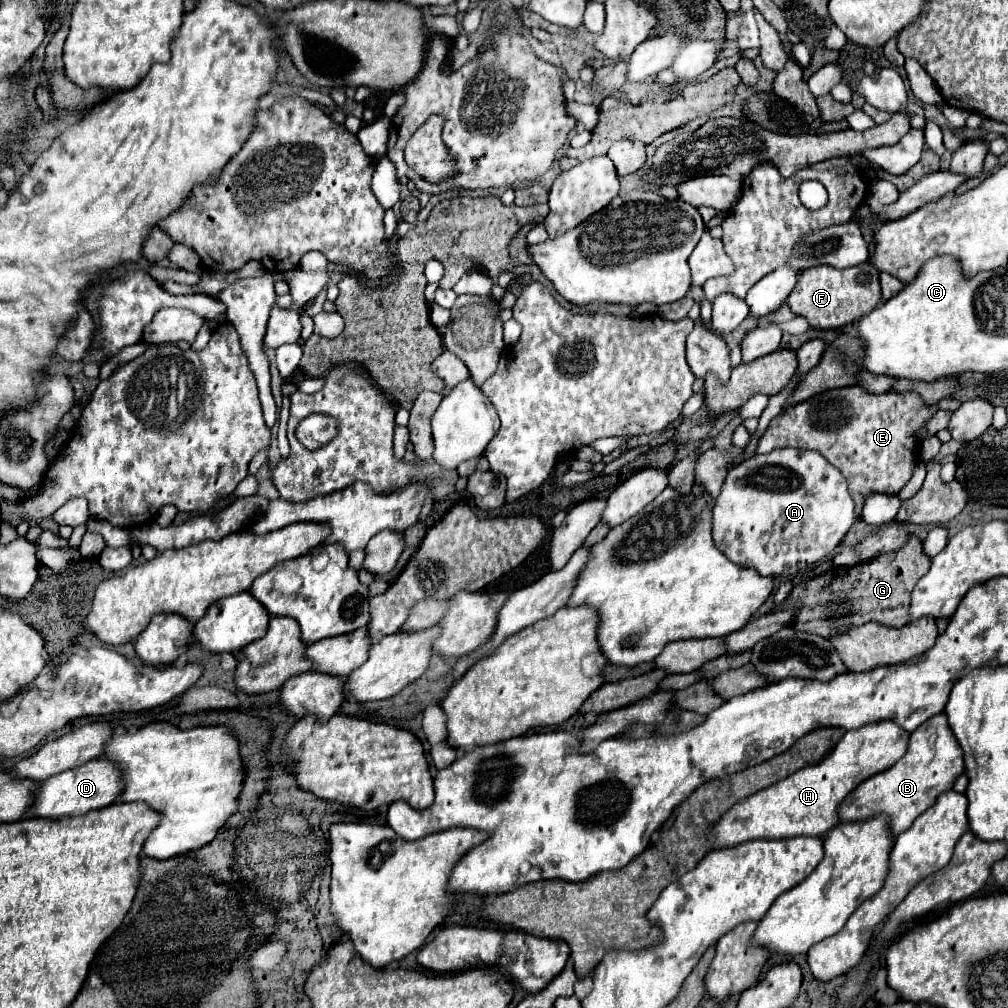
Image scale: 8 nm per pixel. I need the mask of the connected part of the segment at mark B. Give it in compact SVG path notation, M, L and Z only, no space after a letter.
M937 714L911 734L909 750L897 764L881 774L871 776L843 800L843 804L839 806L839 820L857 822L885 812L889 816L893 836L897 836L907 830L917 816L933 806L943 792L951 790L963 770L963 752L947 724L947 716Z

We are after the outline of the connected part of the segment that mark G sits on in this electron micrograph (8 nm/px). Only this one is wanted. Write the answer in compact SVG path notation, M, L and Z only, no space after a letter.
M911 536L909 542L897 552L881 554L871 562L827 572L823 576L801 582L787 598L799 604L793 626L825 638L829 638L833 632L845 632L851 626L861 626L867 622L901 628L909 622L911 592L915 584L929 572L929 564L931 560L921 550L921 540Z

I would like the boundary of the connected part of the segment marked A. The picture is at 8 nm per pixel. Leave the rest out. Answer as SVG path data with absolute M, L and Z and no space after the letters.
M783 448L783 450L773 450L769 454L755 454L755 456L747 458L747 460L743 460L741 464L737 464L729 472L729 476L725 478L725 484L721 488L721 494L719 494L717 502L715 502L715 508L713 508L713 540L715 540L717 548L721 552L725 552L731 562L735 562L739 566L753 566L761 576L793 576L799 570L803 570L803 568L819 562L827 554L831 554L839 546L839 542L843 540L843 536L847 534L847 530L853 526L855 520L857 520L857 516L855 516L855 504L853 504L853 498L847 492L847 484L845 484L845 478L841 476L841 472L835 466L831 466L815 450Z

